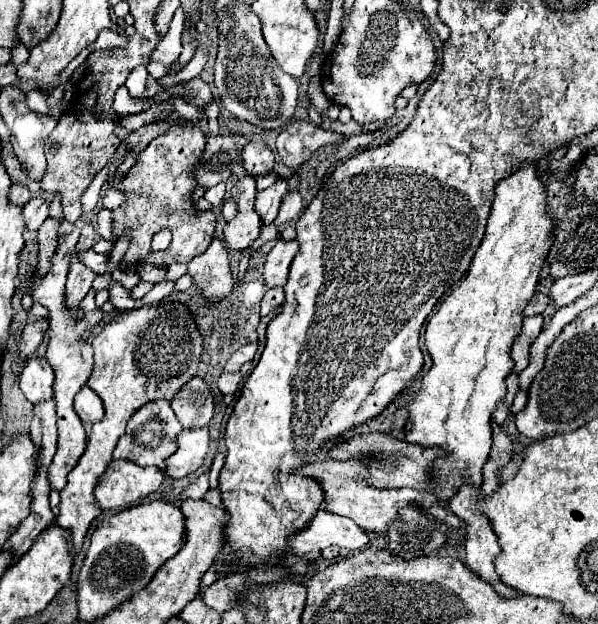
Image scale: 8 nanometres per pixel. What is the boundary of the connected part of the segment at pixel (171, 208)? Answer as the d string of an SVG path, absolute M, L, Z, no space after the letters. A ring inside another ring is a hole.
M171 125L165 135L155 137L145 151L139 153L139 161L129 173L123 175L117 189L127 195L127 201L111 211L113 219L113 235L131 235L129 249L123 257L127 265L151 263L151 265L171 265L171 263L189 263L193 257L207 251L209 243L215 237L215 213L199 211L195 201L191 199L197 179L195 165L199 163L205 147L205 133L199 127L179 127ZM169 229L173 233L173 241L169 249L155 253L151 249L151 239L157 231Z

